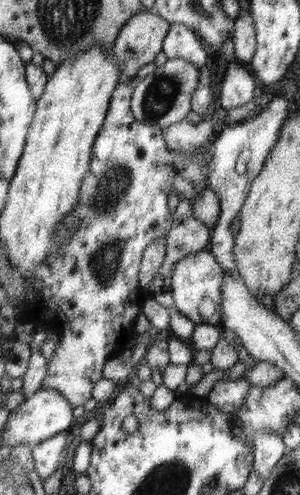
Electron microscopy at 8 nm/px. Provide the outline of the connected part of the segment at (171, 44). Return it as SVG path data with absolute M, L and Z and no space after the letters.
M174 23L170 25L168 33L162 43L162 51L167 59L184 59L196 66L202 67L209 63L209 53L202 47L201 37L190 27Z

